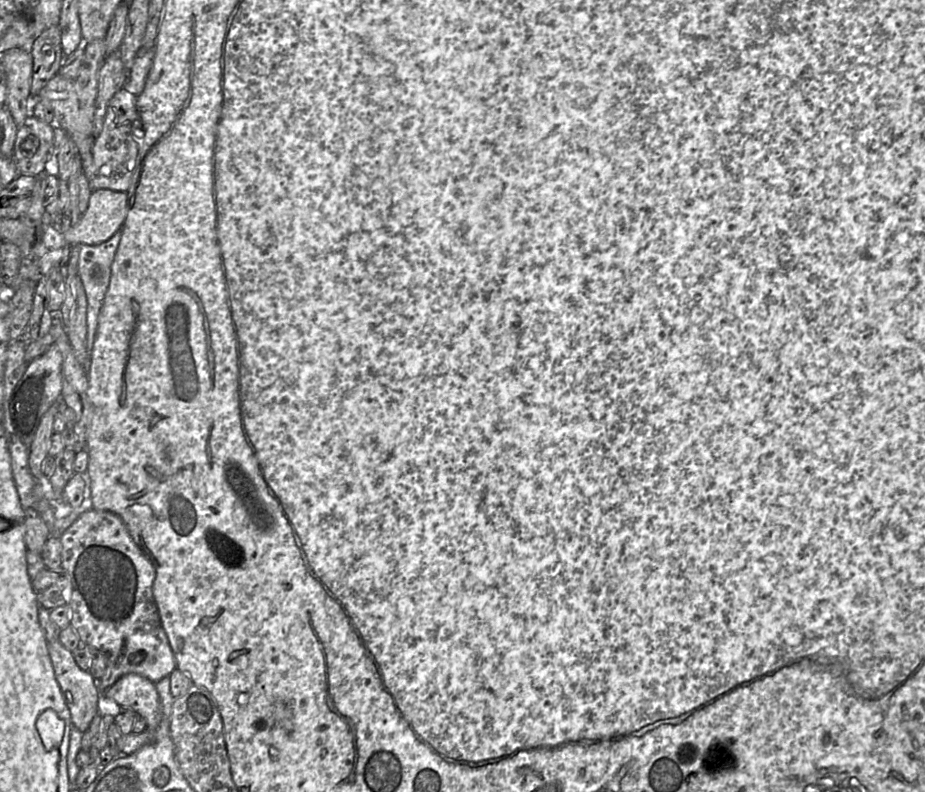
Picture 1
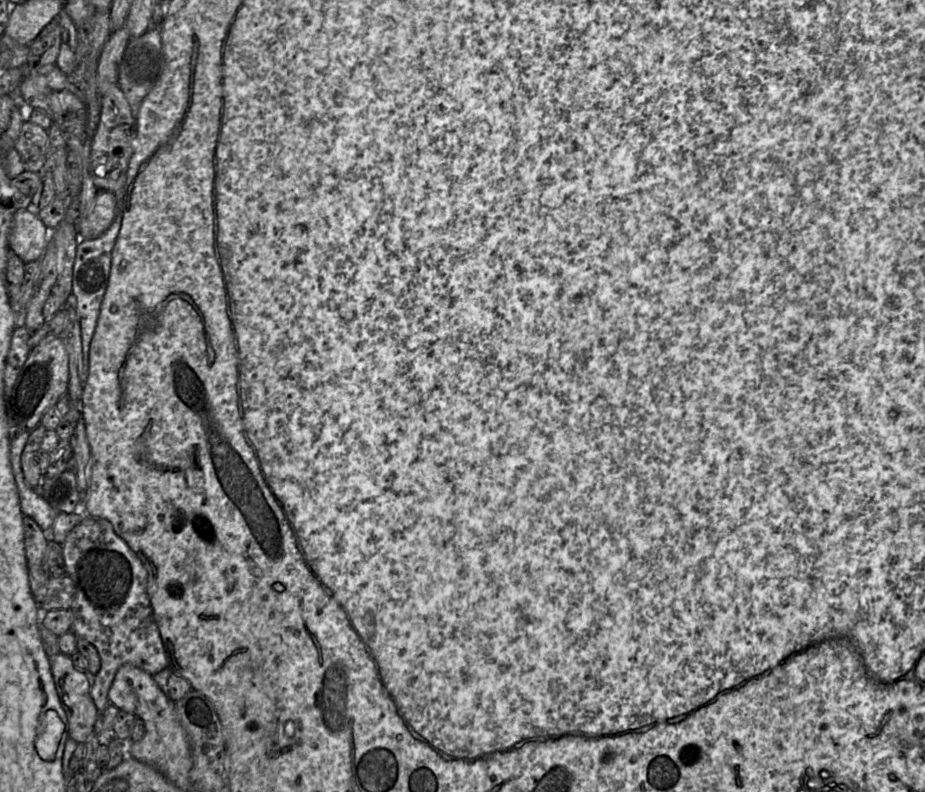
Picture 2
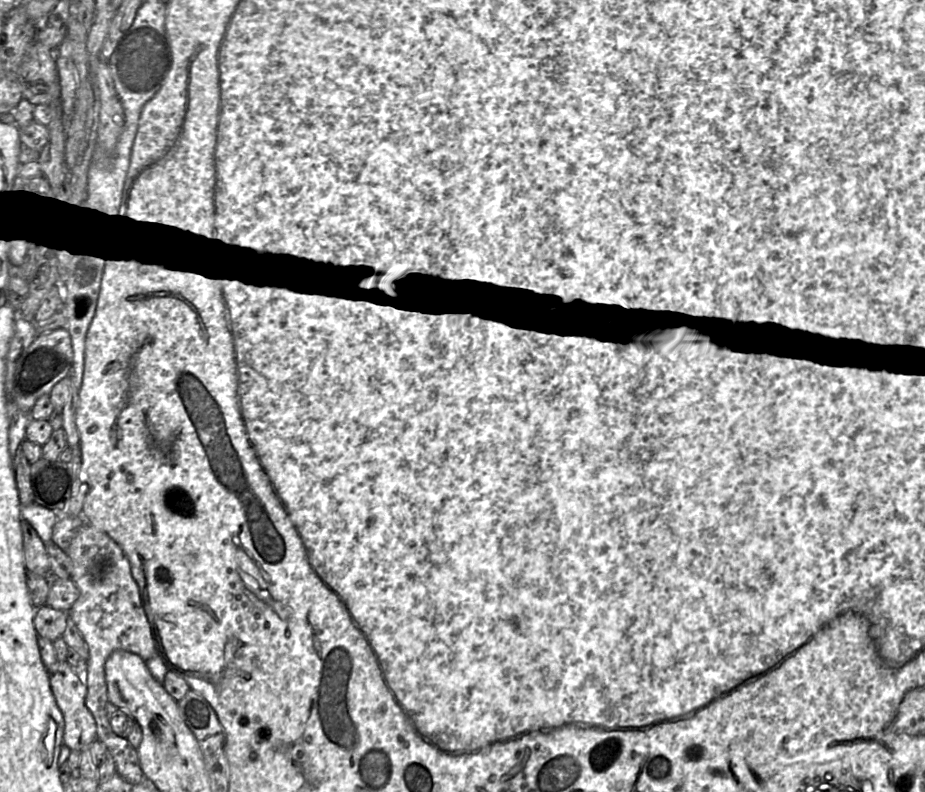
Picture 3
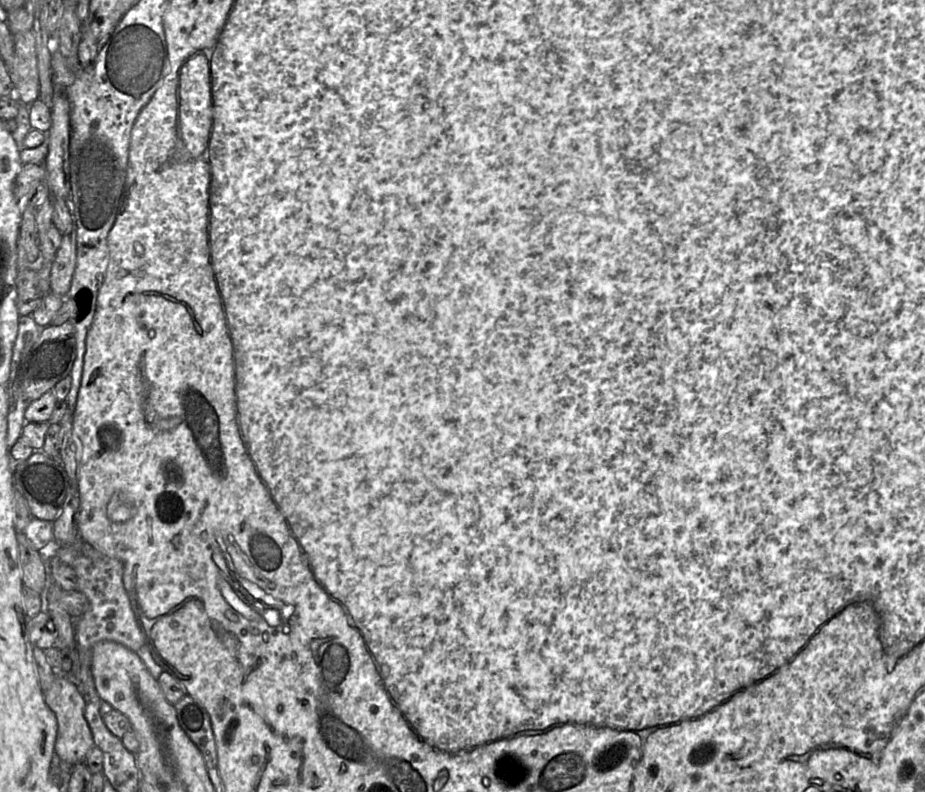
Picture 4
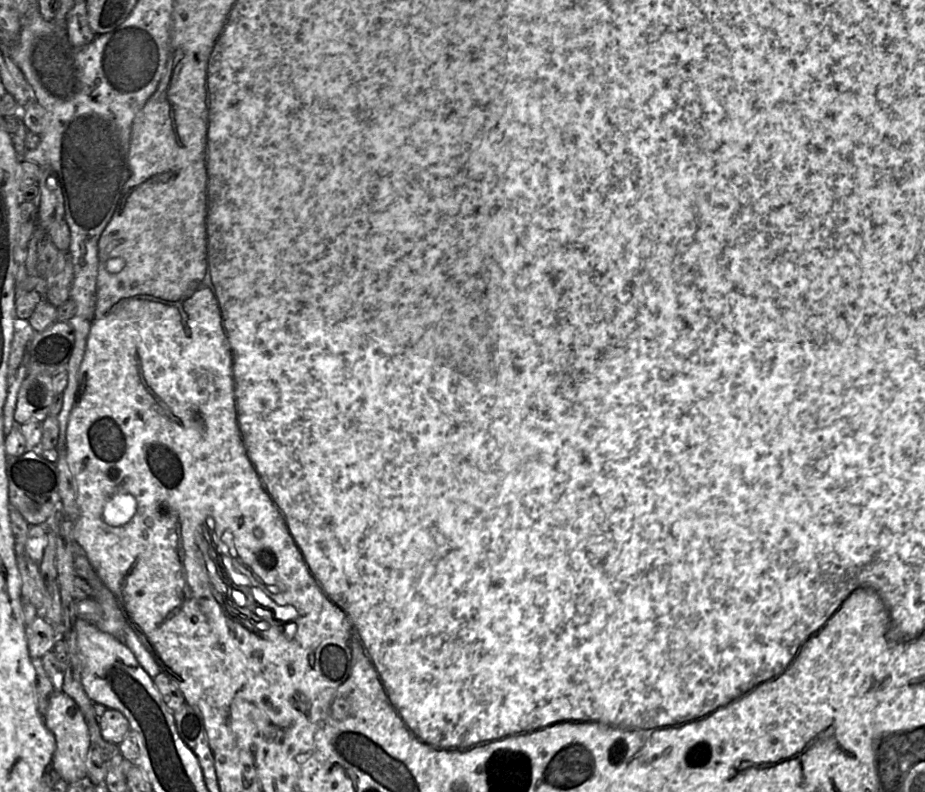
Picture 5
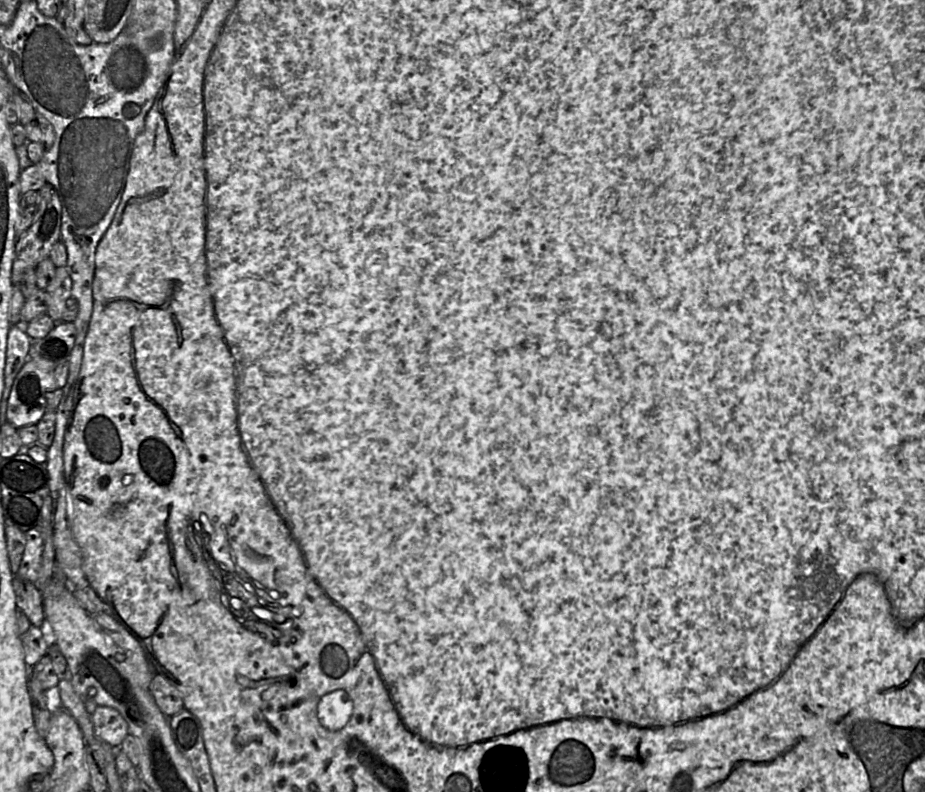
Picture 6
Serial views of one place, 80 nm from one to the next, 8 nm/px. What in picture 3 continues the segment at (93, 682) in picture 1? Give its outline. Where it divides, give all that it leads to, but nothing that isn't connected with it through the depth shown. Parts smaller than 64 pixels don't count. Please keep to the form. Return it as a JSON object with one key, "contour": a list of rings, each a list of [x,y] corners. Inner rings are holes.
{"contour":[[[58,661],[47,670],[50,678],[50,686],[56,704],[64,718],[63,745],[72,751],[80,751],[90,748],[97,740],[97,729],[93,715],[86,706],[86,685],[85,680],[77,674],[66,661]]]}

